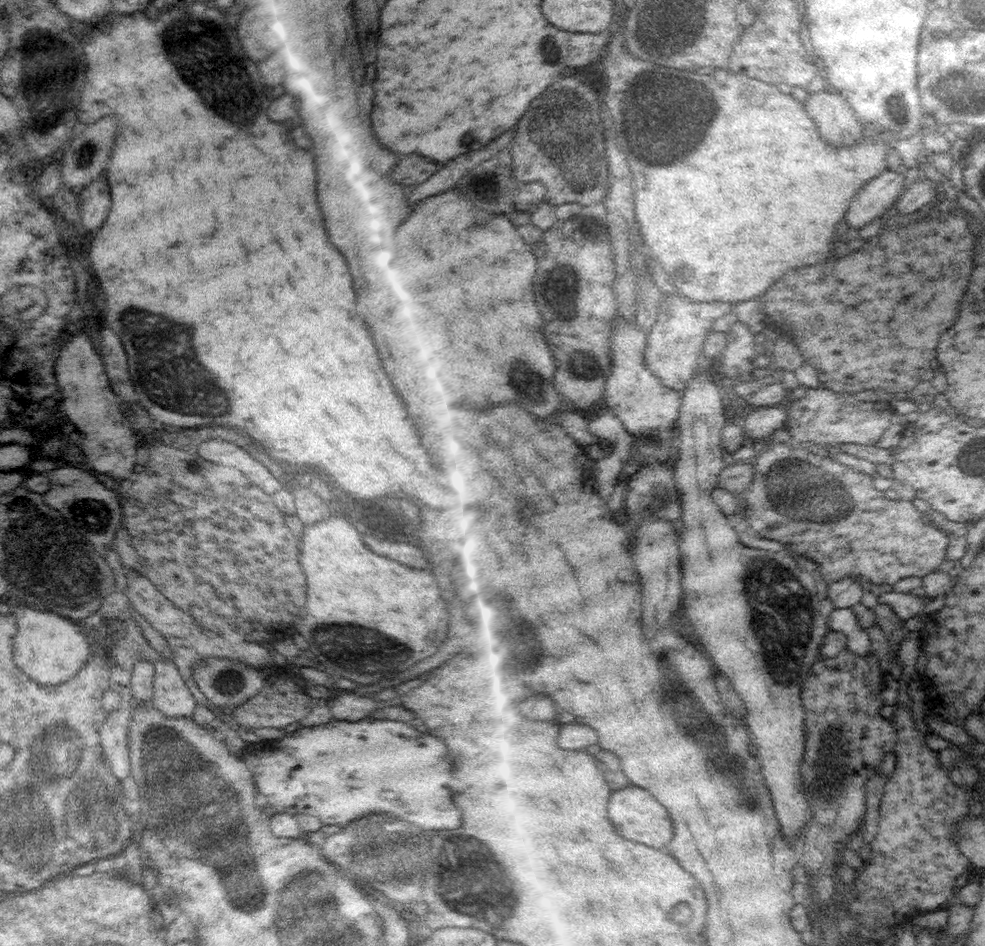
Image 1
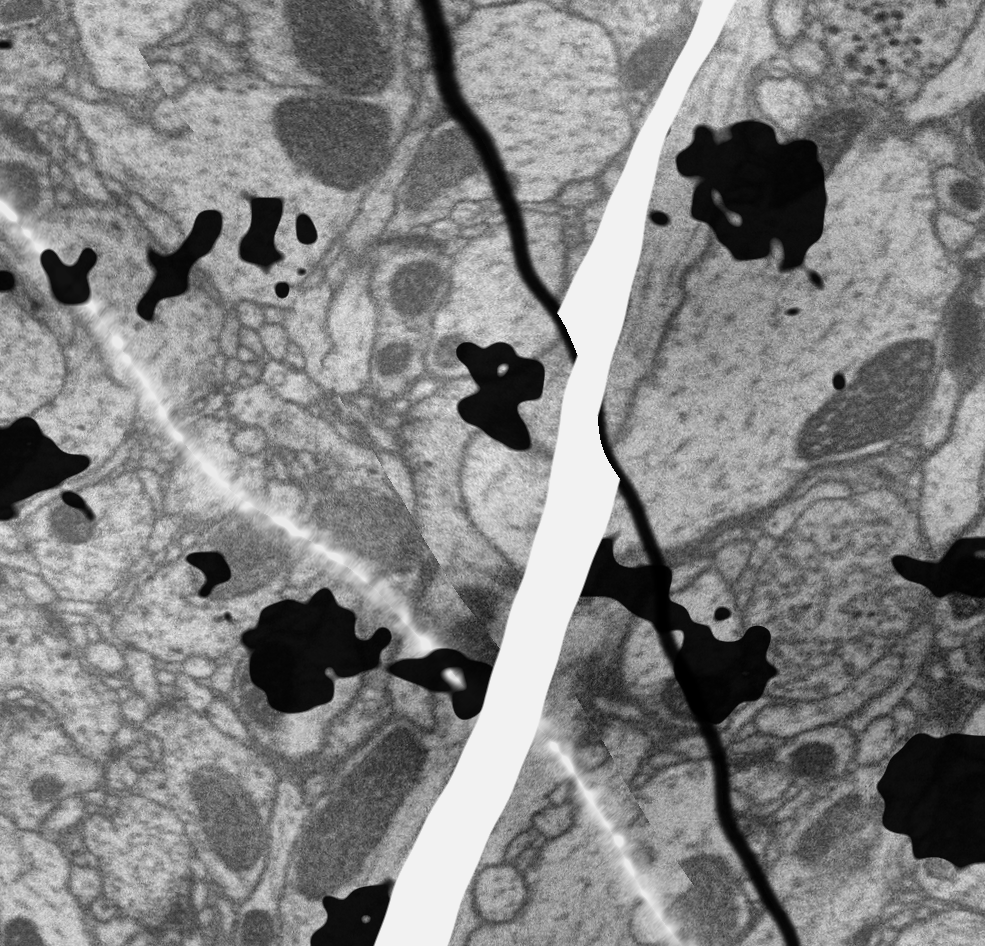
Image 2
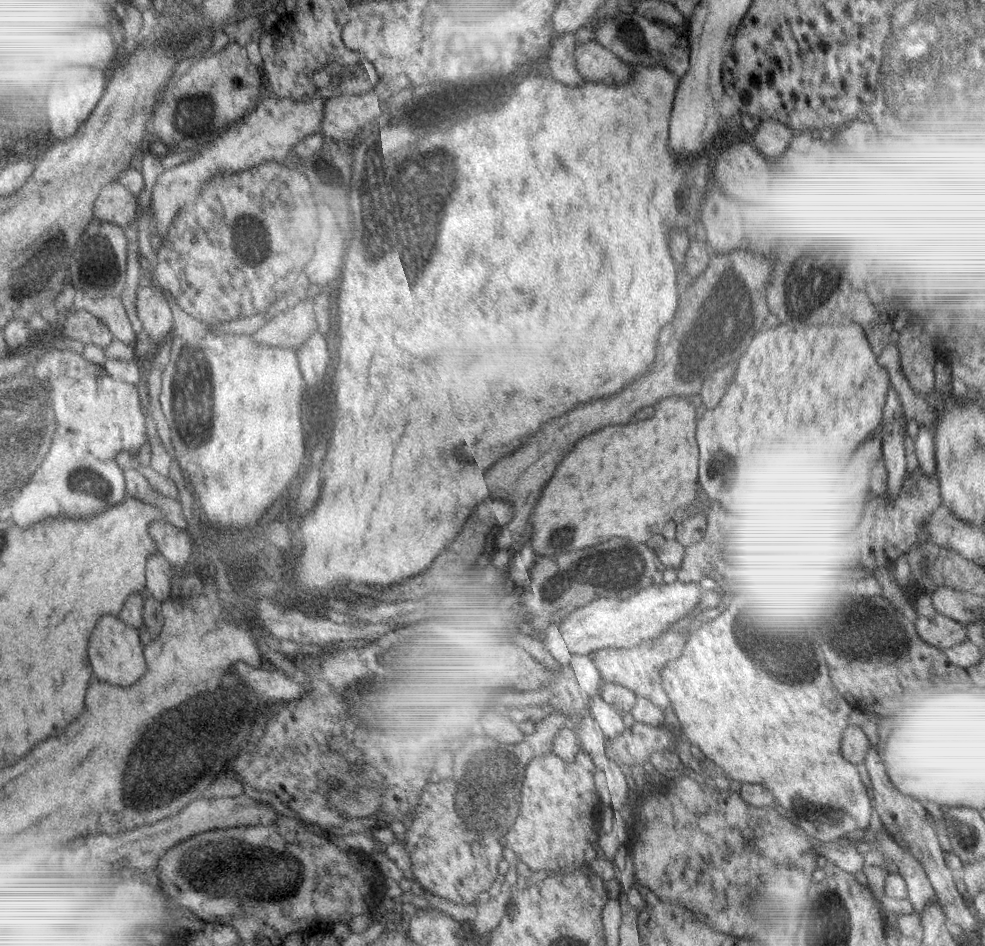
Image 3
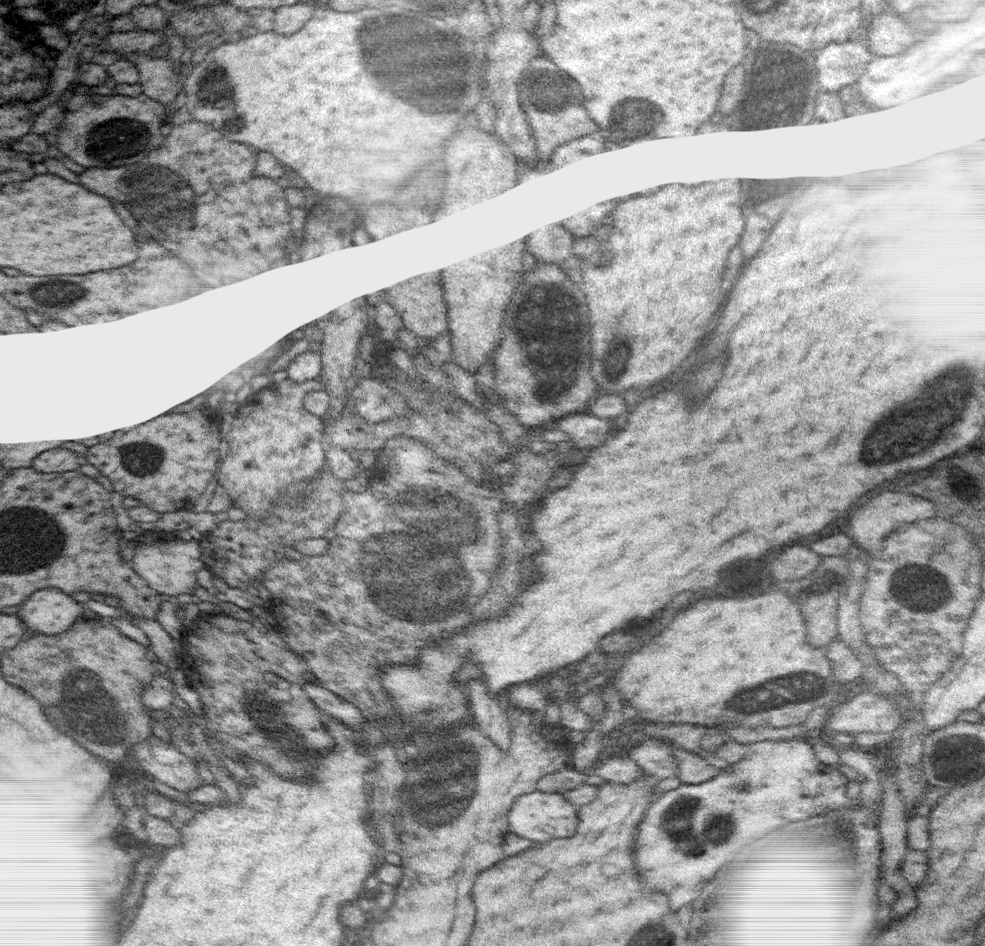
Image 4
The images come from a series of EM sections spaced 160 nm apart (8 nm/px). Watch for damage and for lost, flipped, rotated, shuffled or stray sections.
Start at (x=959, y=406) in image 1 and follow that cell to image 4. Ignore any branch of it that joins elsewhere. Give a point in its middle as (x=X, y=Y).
(x=162, y=284)

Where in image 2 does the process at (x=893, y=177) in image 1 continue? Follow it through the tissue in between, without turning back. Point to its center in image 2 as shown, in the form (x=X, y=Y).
(x=167, y=233)

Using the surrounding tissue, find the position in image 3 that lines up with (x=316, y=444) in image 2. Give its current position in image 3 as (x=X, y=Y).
(x=520, y=674)

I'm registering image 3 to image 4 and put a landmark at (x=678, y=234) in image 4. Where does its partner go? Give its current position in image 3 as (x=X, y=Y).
(x=663, y=456)

